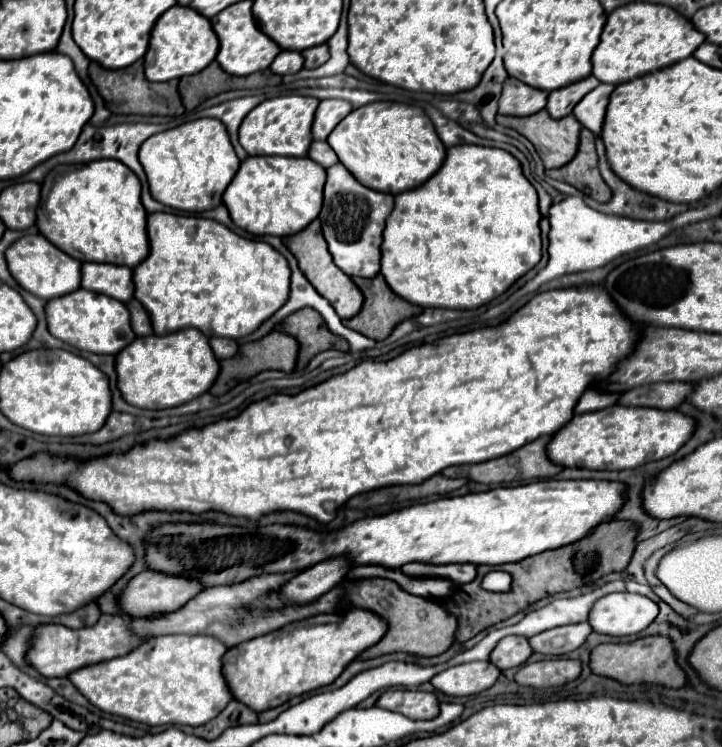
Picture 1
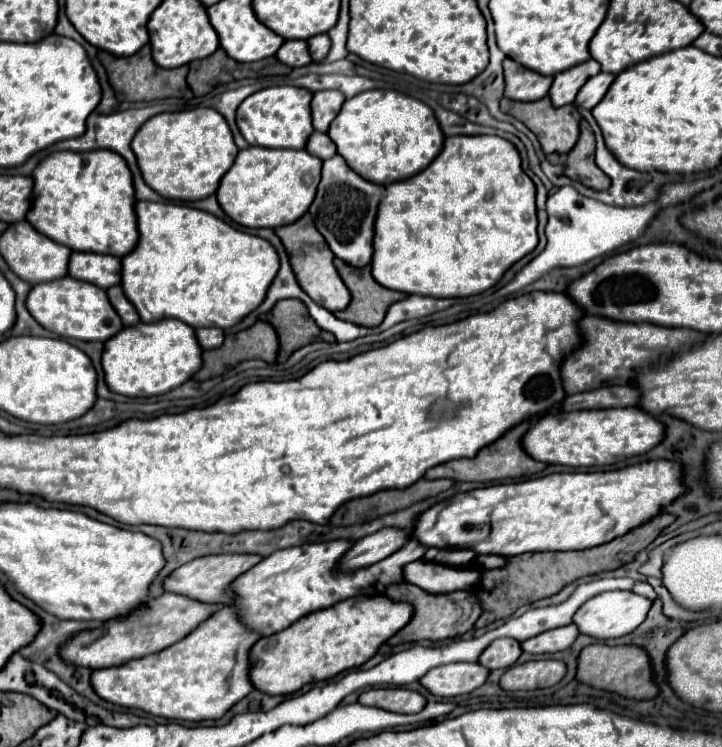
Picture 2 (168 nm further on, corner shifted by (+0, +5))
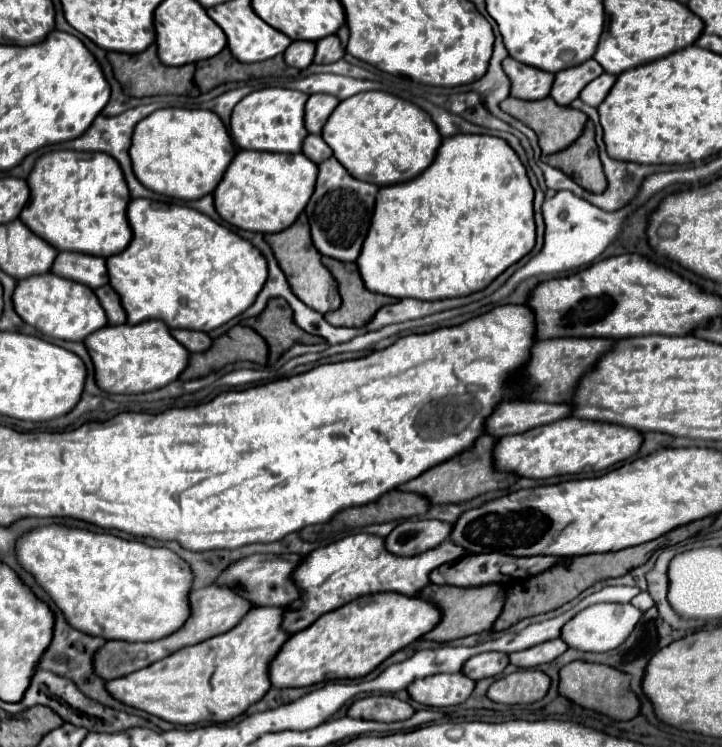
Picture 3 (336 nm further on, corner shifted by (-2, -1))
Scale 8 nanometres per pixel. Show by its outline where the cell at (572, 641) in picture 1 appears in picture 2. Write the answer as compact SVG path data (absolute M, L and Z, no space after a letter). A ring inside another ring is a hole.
M567 624L567 626L543 632L541 636L533 636L521 642L521 648L523 652L529 652L529 654L553 654L553 652L567 650L575 642L577 636L579 636L577 626Z

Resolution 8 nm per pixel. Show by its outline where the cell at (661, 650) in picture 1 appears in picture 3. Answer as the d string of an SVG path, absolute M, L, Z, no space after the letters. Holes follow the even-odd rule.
M571 662L561 668L559 672L561 682L559 682L559 692L567 696L569 700L577 702L583 708L591 708L597 712L603 712L615 720L631 720L639 714L641 702L631 690L631 676L623 674L611 666L605 664L593 664L593 662Z

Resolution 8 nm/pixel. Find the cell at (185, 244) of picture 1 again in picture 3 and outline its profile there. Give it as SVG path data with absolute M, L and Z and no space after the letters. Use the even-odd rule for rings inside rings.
M139 198L129 202L127 218L133 228L133 240L121 254L107 258L107 270L111 286L121 296L129 324L163 320L169 328L211 332L245 312L251 302L255 302L259 290L263 290L263 282L267 282L267 260L263 254L259 254L251 242L217 224L199 210Z

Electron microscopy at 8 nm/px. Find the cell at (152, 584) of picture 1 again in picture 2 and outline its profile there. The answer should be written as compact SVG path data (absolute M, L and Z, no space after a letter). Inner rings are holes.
M217 554L217 556L203 556L197 558L185 566L181 566L177 572L173 572L165 580L165 590L177 592L177 594L187 594L195 600L201 602L215 602L215 604L233 604L235 594L231 592L231 582L253 568L257 562L261 562L263 556L259 554Z

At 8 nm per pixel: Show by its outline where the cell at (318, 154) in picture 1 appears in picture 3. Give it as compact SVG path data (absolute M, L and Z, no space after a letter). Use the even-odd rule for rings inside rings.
M309 134L303 142L303 154L313 160L315 164L319 162L325 162L327 158L333 156L333 150L327 146L327 142L321 138L321 136L315 136L315 134Z

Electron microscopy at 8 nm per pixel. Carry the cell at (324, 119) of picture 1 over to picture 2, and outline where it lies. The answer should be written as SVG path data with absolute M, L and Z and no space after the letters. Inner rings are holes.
M325 90L325 92L313 94L313 100L311 100L313 128L317 132L327 132L329 124L337 116L343 102L345 102L345 96L341 96L341 92L337 92L337 90L331 90L331 92Z

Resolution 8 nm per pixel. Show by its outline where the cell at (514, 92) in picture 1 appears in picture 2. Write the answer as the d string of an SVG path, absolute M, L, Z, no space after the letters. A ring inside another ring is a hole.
M505 58L505 96L511 100L541 100L547 96L551 88L551 76L543 76L539 72L533 72L519 62Z

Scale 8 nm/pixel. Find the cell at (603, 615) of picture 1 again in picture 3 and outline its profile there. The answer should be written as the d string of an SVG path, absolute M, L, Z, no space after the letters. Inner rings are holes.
M593 604L573 616L561 630L561 638L569 644L569 648L577 648L583 652L607 652L621 646L627 640L627 634L639 622L639 614L643 614L633 604Z

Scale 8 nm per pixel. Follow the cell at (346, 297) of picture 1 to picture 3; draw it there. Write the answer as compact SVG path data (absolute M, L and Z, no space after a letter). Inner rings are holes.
M301 214L297 218L297 222L293 226L289 226L287 230L283 230L283 232L265 234L265 240L271 244L277 260L279 260L279 266L281 266L283 274L287 276L287 282L289 282L293 294L303 304L307 304L309 308L313 308L321 314L327 314L327 312L337 310L341 306L341 298L339 298L339 292L337 292L335 278L323 266L321 254L315 250L315 246L311 242L311 230L307 226L307 216L305 214Z

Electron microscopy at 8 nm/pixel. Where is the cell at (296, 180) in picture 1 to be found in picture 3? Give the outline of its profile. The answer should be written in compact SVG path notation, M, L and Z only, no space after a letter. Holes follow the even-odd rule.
M241 150L215 188L215 208L231 226L249 232L279 232L291 226L305 210L317 178L317 164L305 154L275 154Z

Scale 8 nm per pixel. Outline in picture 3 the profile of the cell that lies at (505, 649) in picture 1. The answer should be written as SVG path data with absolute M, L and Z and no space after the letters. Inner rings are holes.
M483 652L479 656L469 658L469 662L463 666L463 674L475 680L483 680L489 676L499 676L507 664L509 664L509 654Z

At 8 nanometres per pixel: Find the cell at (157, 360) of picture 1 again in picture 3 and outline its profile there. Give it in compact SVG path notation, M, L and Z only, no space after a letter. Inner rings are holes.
M147 320L137 326L105 326L91 334L85 340L85 346L95 364L97 386L111 394L143 394L165 388L181 376L191 356L175 338L171 338L169 326L161 320Z

